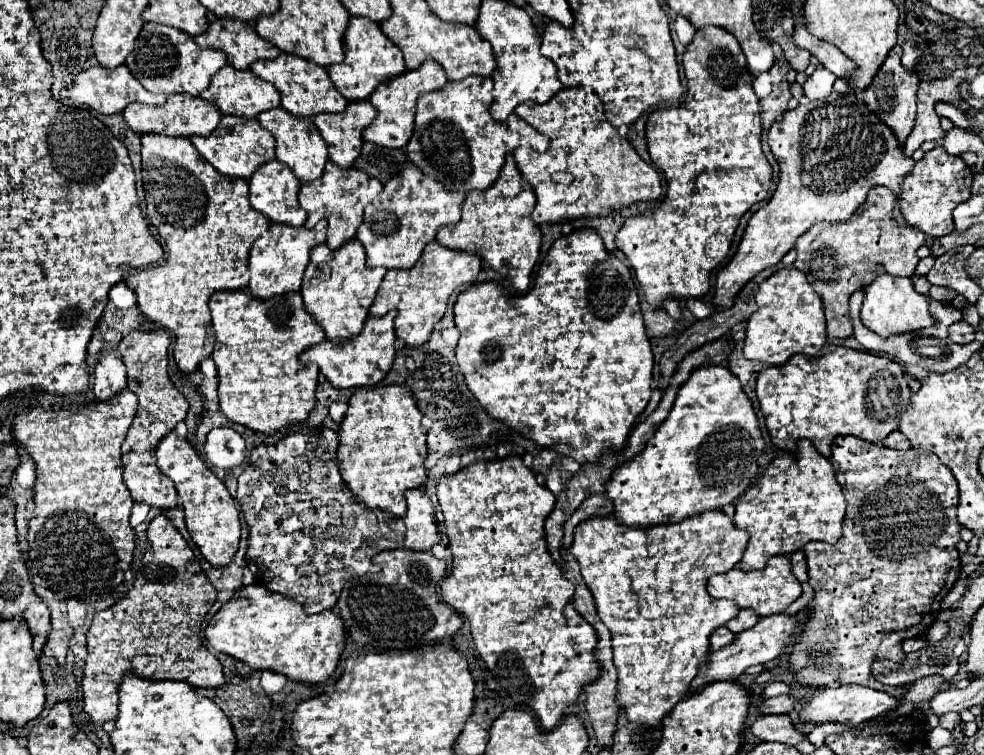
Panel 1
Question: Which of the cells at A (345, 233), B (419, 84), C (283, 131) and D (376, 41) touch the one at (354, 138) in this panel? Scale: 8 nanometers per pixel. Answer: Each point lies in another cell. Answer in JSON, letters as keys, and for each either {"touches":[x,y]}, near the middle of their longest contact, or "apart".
{"A":{"touches":[339,166]},"B":{"touches":[371,122]},"C":{"touches":[321,137]},"D":{"touches":[358,100]}}

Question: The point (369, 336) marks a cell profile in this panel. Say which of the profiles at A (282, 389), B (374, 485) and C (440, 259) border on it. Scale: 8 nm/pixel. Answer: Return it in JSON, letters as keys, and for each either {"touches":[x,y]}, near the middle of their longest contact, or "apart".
{"A":{"touches":[312,363]},"B":{"touches":[365,386]},"C":{"touches":[393,320]}}

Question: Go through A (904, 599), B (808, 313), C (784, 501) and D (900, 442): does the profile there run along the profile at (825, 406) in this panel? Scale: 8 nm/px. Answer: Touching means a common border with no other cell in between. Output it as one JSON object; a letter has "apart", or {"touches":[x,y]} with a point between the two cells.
{"A":{"touches":[851,435]},"B":{"touches":[792,355]},"C":{"touches":[811,443]},"D":{"touches":[887,435]}}

